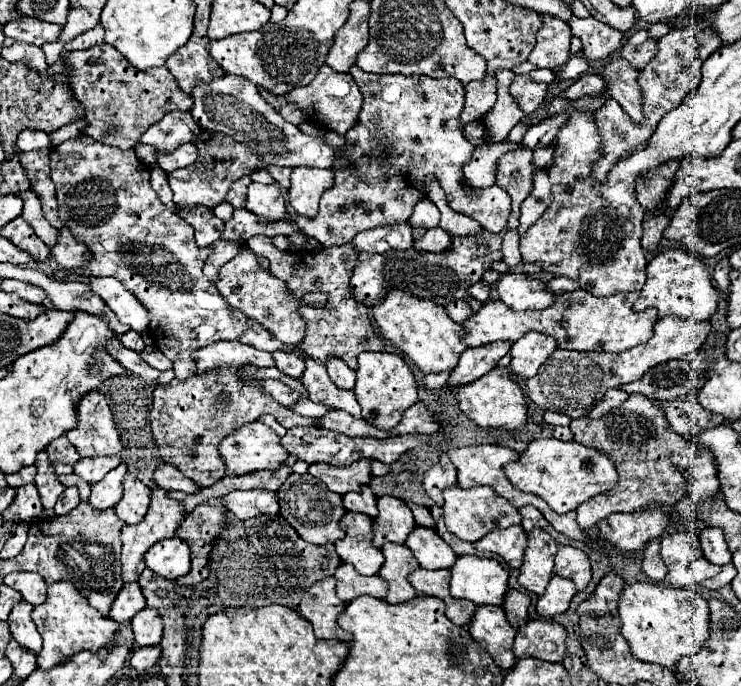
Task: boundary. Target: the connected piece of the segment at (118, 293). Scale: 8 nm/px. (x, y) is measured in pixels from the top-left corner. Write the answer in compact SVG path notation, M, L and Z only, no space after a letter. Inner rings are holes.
M112 276L94 278L90 282L90 288L106 302L106 306L116 314L116 318L122 324L128 324L136 332L148 330L148 322L150 322L148 310L116 278Z

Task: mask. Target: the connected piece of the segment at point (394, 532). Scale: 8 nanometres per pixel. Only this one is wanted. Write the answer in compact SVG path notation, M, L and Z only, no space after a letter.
M390 496L376 498L376 506L378 506L378 516L374 518L372 524L372 534L374 534L372 544L376 548L382 548L386 542L404 544L406 536L416 526L410 508L402 500Z

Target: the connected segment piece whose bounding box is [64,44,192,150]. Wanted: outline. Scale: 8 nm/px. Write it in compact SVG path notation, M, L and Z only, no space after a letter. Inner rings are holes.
M100 44L88 50L66 52L66 74L72 84L72 92L84 106L88 128L86 136L118 146L122 150L134 148L138 138L164 114L172 110L190 110L192 96L184 94L166 66L150 68L146 72L134 70L126 58L110 44Z

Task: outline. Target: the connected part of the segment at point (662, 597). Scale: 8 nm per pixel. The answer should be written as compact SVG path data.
M634 582L626 586L618 598L618 616L620 616L620 634L630 644L632 654L642 662L660 664L666 668L672 668L674 662L678 662L684 656L692 656L700 650L702 642L708 638L708 602L702 598L702 594L690 590L690 588L672 588L652 582Z

